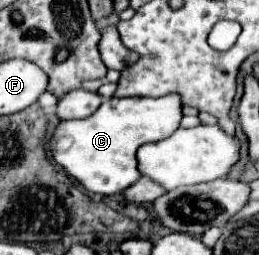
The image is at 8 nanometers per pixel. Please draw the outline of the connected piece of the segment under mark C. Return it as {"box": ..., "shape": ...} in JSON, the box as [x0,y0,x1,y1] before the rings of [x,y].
{"box":[50,95,182,195],"shape":[[[178,95],[166,97],[112,97],[102,101],[98,111],[86,119],[60,121],[50,139],[56,165],[74,177],[86,191],[100,195],[122,193],[140,179],[136,169],[136,149],[148,141],[170,137],[180,123],[182,103]]]}

